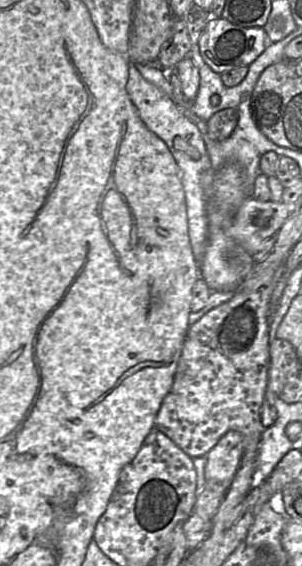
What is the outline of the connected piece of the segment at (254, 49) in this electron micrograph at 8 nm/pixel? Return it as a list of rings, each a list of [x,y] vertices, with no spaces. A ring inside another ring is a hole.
[[[219,17],[210,19],[199,41],[200,54],[205,63],[216,73],[221,74],[240,66],[249,66],[269,46],[270,41],[264,27],[241,27]]]

